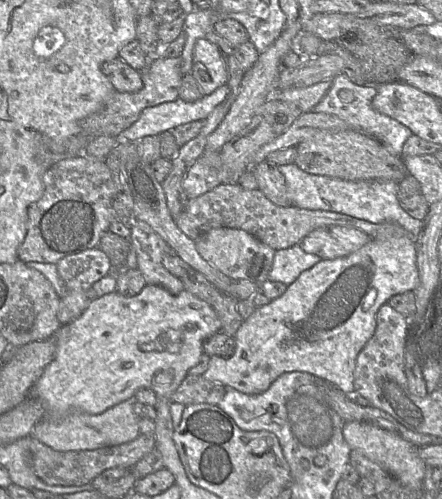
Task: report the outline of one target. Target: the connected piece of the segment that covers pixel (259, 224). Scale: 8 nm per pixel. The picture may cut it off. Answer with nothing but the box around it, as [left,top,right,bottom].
[175,183,411,251]

